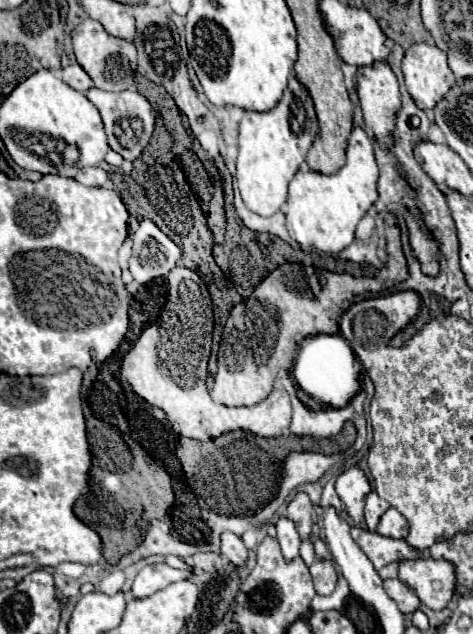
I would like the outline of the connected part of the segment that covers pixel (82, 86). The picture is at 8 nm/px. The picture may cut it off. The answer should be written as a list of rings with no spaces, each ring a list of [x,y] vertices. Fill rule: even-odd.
[[[70,62],[70,64],[62,70],[62,80],[64,80],[68,86],[72,86],[74,90],[82,92],[82,94],[86,94],[86,92],[94,86],[92,78],[82,70],[82,66],[78,66],[78,62]]]

